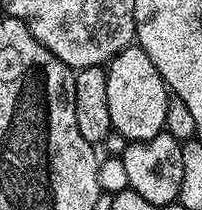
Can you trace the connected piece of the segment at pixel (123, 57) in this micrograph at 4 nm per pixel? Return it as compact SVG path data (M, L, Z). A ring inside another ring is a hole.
M138 44L123 48L108 63L106 73L112 129L119 131L132 143L148 140L164 131L171 94L153 60L145 54L143 48Z

